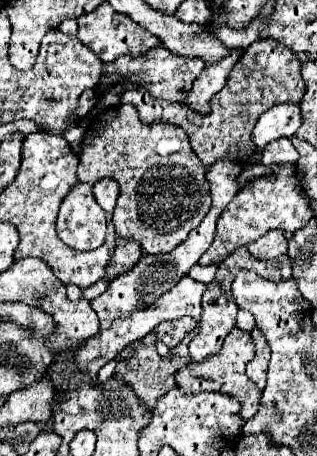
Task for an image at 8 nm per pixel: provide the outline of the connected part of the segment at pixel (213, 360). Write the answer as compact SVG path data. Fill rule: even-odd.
M233 329L227 339L223 341L223 347L217 355L205 359L203 363L189 363L187 367L183 367L181 371L177 371L175 381L177 387L183 393L201 393L201 391L219 391L219 393L227 393L227 395L235 395L241 401L241 415L243 419L251 419L257 411L259 411L259 403L261 403L261 391L255 387L255 383L245 375L245 365L255 357L255 345L251 341L251 335L241 331L241 329Z

